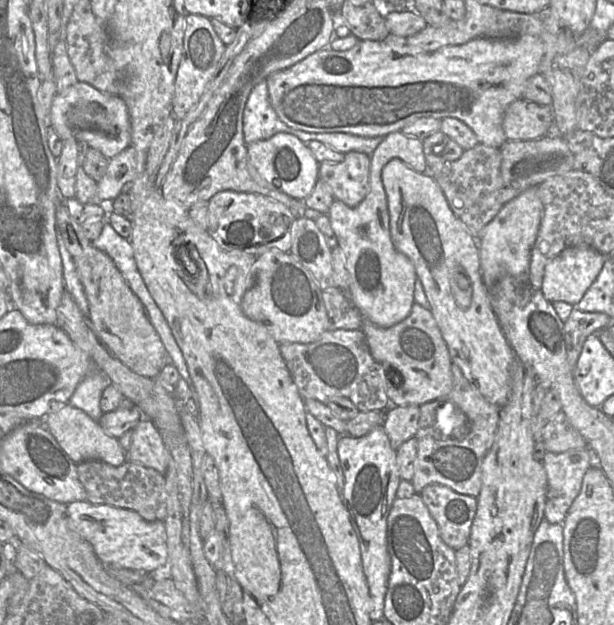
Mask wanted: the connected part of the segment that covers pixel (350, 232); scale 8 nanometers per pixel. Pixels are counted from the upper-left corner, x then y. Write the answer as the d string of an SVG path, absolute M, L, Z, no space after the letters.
M392 132L383 137L370 155L369 192L364 200L356 207L349 207L335 199L327 213L338 247L345 255L345 266L350 277L349 297L365 319L382 328L389 328L410 314L415 303L415 284L419 281L414 265L397 250L391 238L382 169L390 160L400 159L411 169L423 173L427 169L427 163L422 139L409 137L401 132Z

